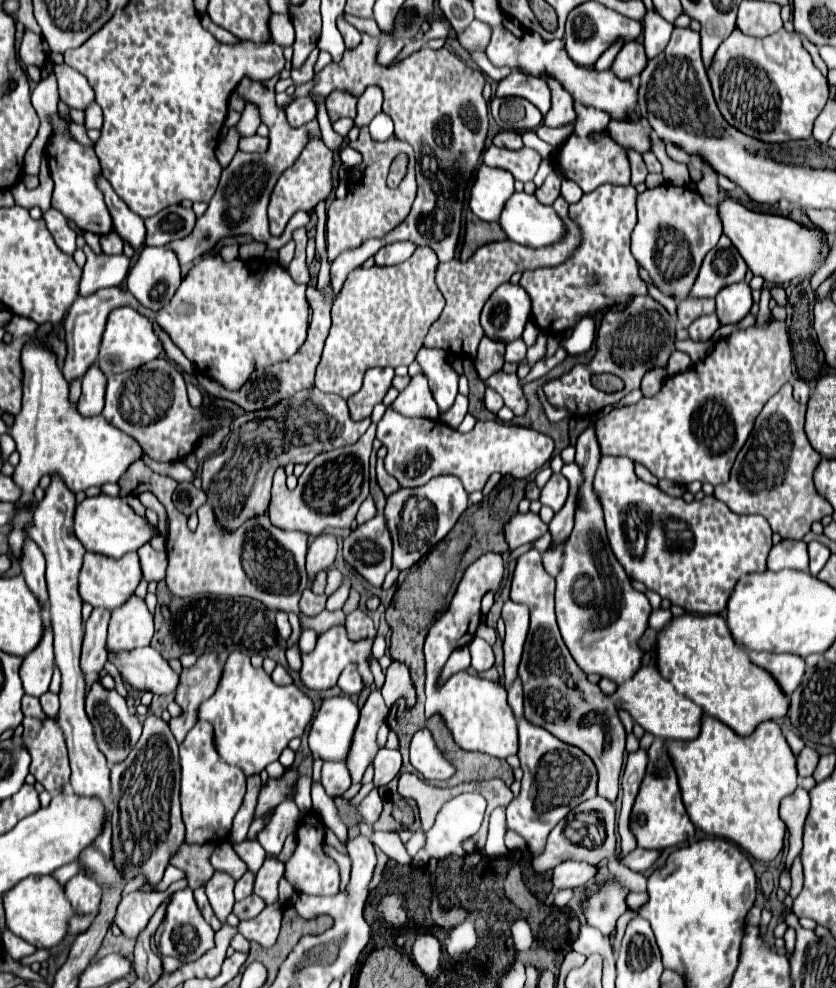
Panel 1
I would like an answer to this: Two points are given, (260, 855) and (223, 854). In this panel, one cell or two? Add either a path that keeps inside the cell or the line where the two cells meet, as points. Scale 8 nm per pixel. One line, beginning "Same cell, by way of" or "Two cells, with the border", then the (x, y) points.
Two cells, with the border (231, 843), (234, 852), (236, 852), (236, 854), (238, 854), (238, 856), (247, 864), (248, 870)

